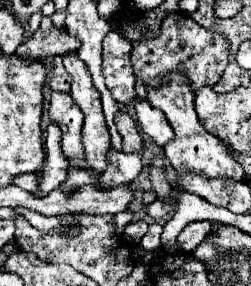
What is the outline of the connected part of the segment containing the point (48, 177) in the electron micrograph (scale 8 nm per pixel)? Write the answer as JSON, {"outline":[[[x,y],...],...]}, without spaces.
{"outline":[[[50,123],[48,135],[46,135],[46,159],[40,169],[42,177],[40,177],[40,185],[36,191],[38,197],[46,197],[50,191],[58,189],[64,183],[66,165],[68,165],[68,161],[60,149],[60,127]]]}

